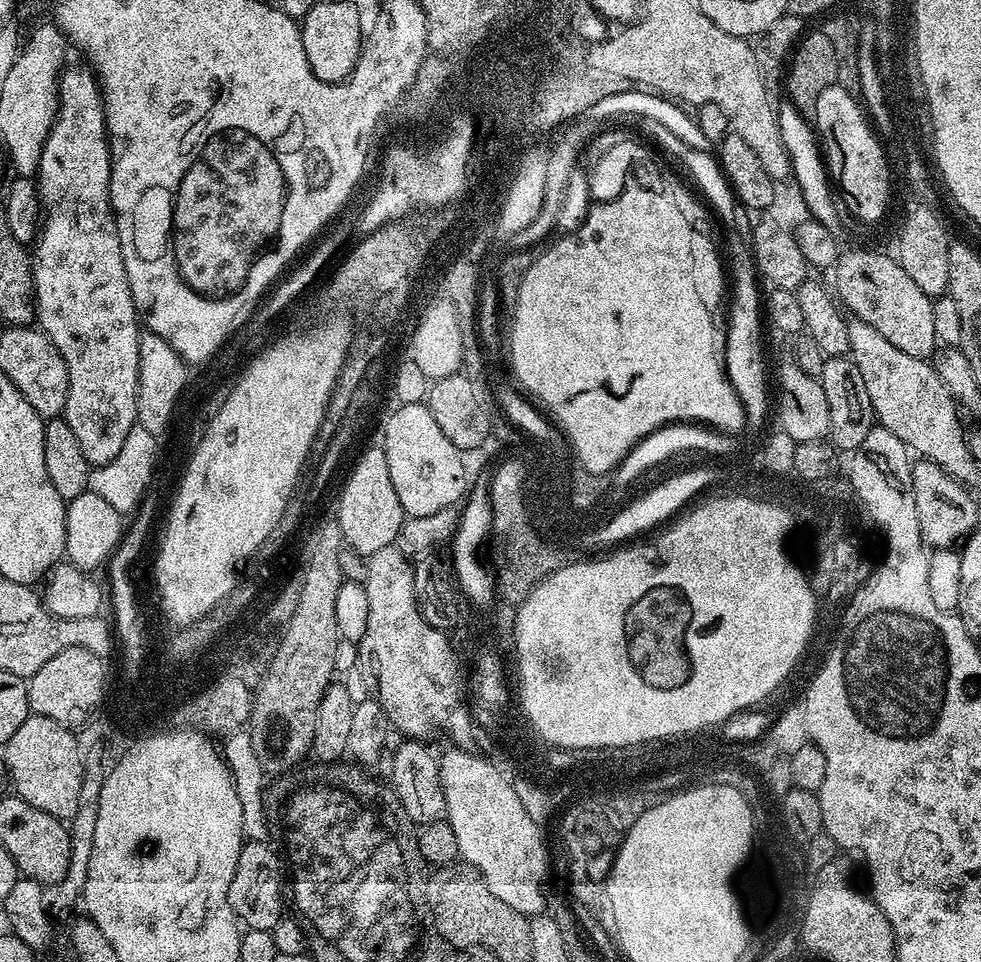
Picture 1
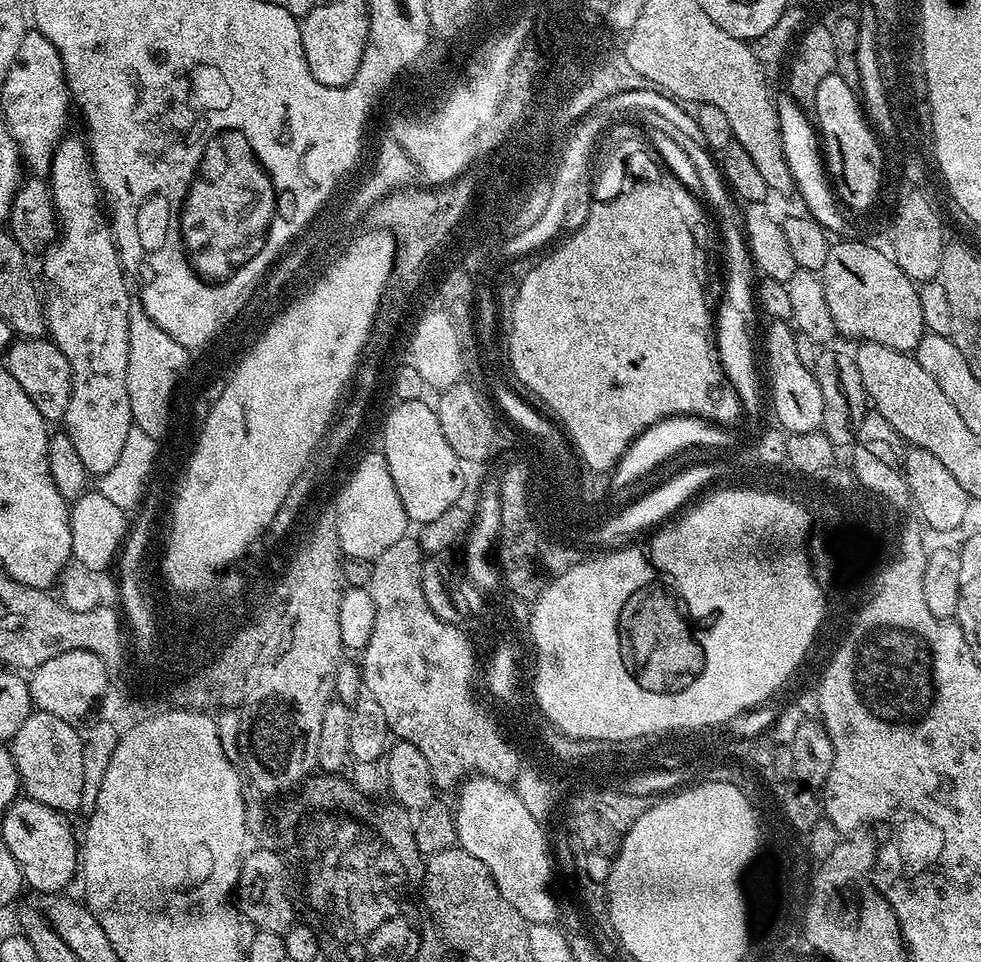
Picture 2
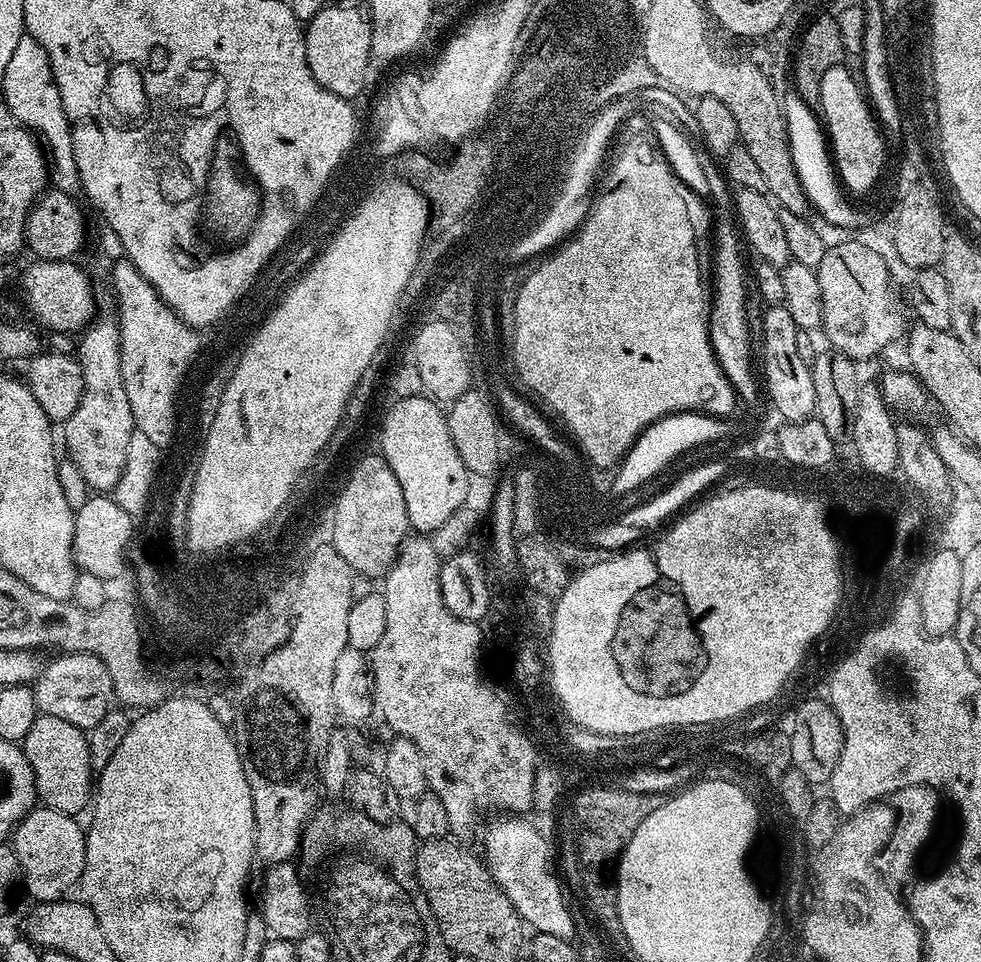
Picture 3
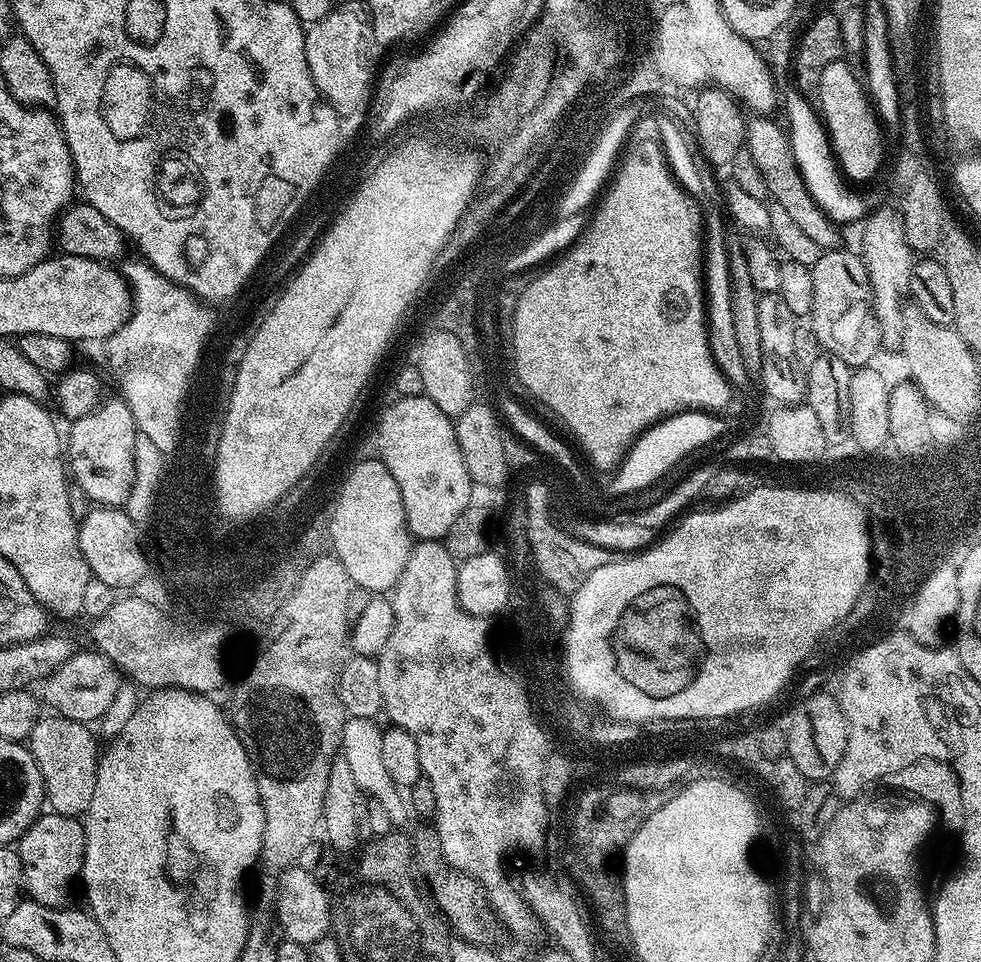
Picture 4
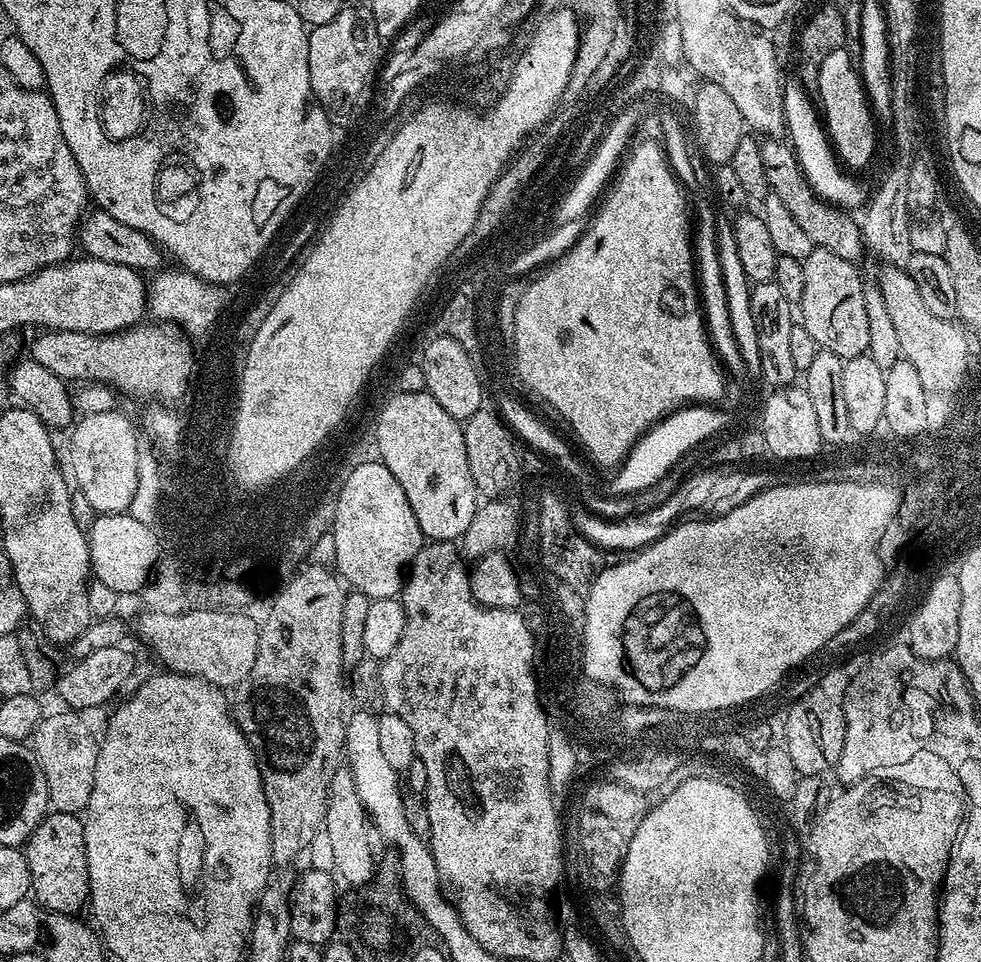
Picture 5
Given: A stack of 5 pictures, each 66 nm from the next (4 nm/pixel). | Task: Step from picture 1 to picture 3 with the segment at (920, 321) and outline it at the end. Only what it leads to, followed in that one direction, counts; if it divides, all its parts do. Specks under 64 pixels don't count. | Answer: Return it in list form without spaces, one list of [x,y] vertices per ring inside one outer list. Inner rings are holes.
[[[861,242],[850,244],[833,243],[825,250],[821,264],[816,270],[818,290],[820,291],[820,323],[822,333],[831,347],[853,362],[868,360],[876,356],[892,340],[892,320],[888,317],[888,288],[884,285],[884,268],[878,254],[865,251]]]

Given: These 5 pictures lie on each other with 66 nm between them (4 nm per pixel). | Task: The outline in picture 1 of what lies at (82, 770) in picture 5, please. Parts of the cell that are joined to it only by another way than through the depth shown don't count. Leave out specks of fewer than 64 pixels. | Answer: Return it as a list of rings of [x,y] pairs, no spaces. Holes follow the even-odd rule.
[[[29,714],[26,718],[26,722],[22,722],[22,726],[18,726],[18,731],[10,738],[8,744],[3,745],[2,752],[4,752],[4,764],[8,767],[8,776],[12,779],[15,795],[22,797],[26,802],[30,802],[30,806],[38,806],[38,810],[46,810],[46,814],[51,816],[57,816],[59,820],[68,822],[75,814],[75,810],[78,807],[78,794],[81,793],[82,783],[80,782],[80,765],[77,764],[77,754],[75,745],[72,743],[72,737],[68,736],[69,731],[62,730],[60,721],[51,720],[45,716],[37,716],[35,714]]]

